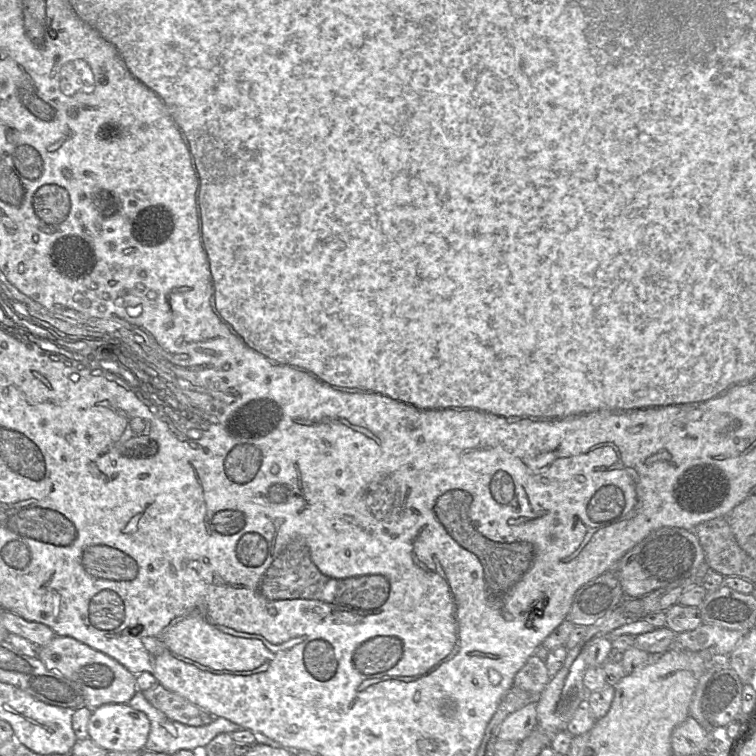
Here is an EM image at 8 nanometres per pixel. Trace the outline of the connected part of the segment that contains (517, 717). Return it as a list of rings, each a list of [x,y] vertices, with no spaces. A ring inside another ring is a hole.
[[[528,703],[510,714],[497,730],[497,738],[501,741],[520,743],[537,727],[536,703]]]

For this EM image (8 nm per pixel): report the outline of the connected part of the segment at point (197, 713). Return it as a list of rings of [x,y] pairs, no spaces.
[[[159,683],[142,693],[152,706],[173,721],[189,726],[204,726],[216,718],[177,693],[168,691]]]

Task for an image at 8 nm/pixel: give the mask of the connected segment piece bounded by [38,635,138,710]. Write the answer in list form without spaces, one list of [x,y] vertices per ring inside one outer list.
[[[55,635],[47,645],[39,649],[38,658],[47,669],[60,672],[78,684],[83,693],[84,706],[90,710],[105,704],[126,704],[138,691],[136,675],[115,659],[72,637]]]

